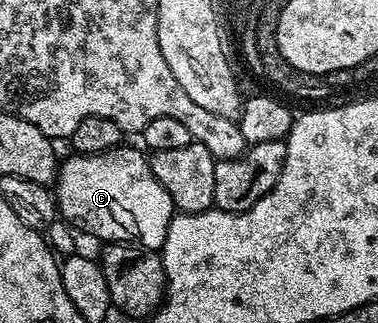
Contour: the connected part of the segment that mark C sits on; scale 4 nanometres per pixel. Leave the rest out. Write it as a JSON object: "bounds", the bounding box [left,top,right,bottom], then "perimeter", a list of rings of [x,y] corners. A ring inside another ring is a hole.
{"bounds":[56,146,176,250],"perimeter":[[[119,146],[95,156],[70,154],[67,160],[65,157],[59,163],[56,181],[58,210],[61,219],[67,224],[78,230],[83,228],[90,236],[99,236],[102,242],[121,242],[147,250],[158,250],[168,234],[168,226],[176,209],[168,190],[156,182],[156,174],[152,174],[147,153],[141,147],[126,147]]]}

